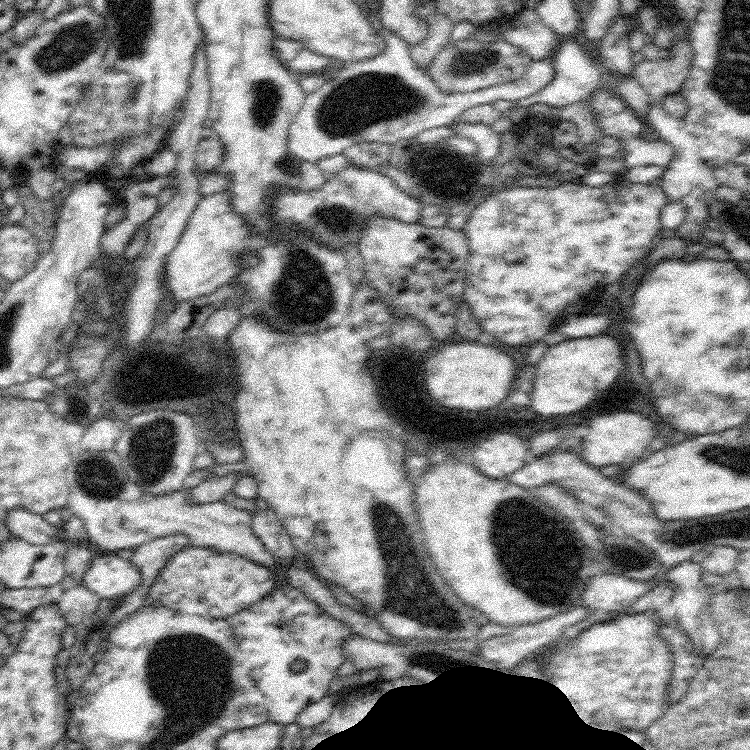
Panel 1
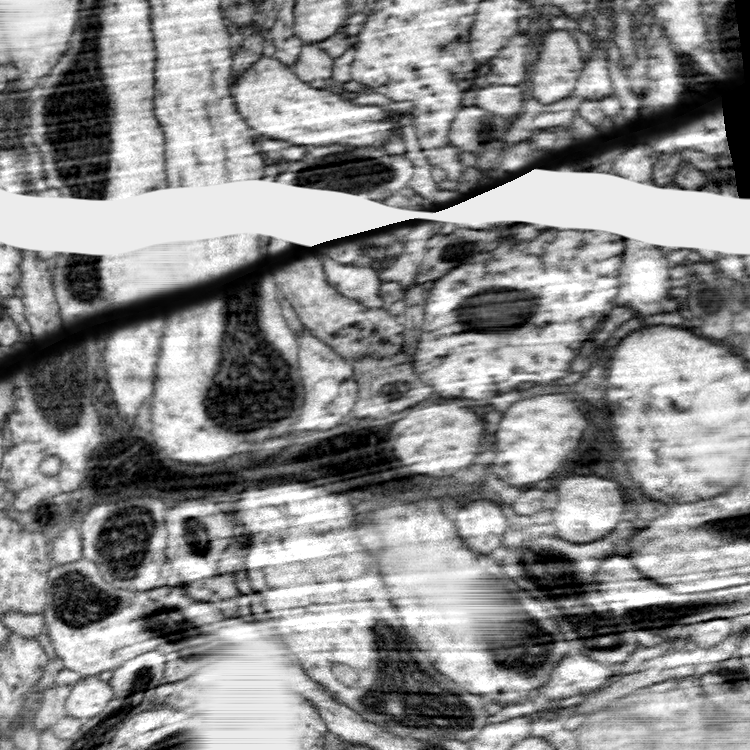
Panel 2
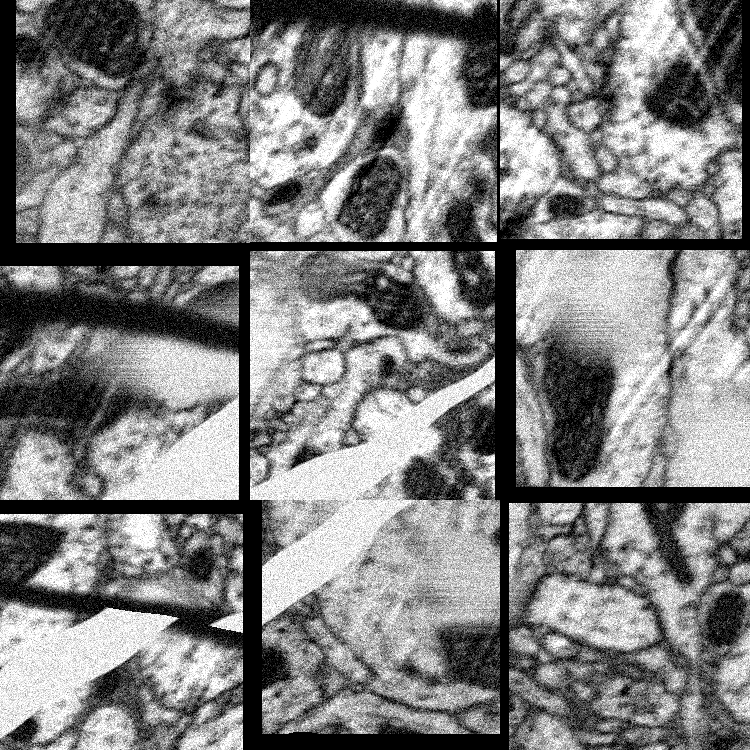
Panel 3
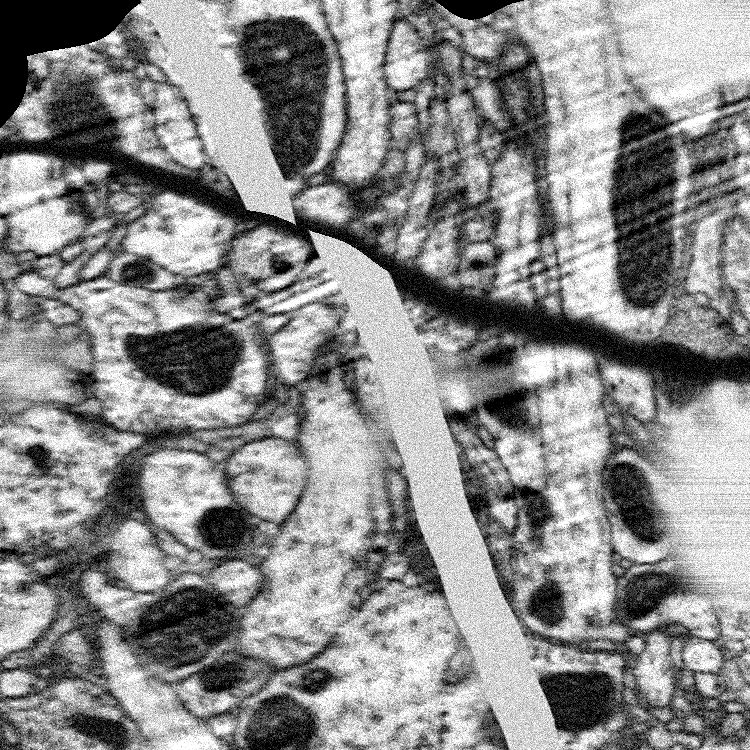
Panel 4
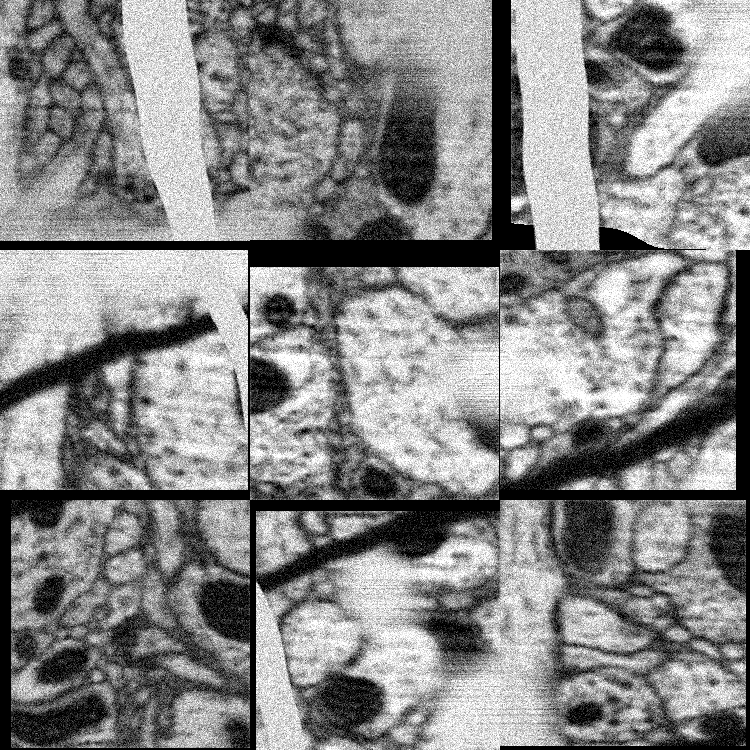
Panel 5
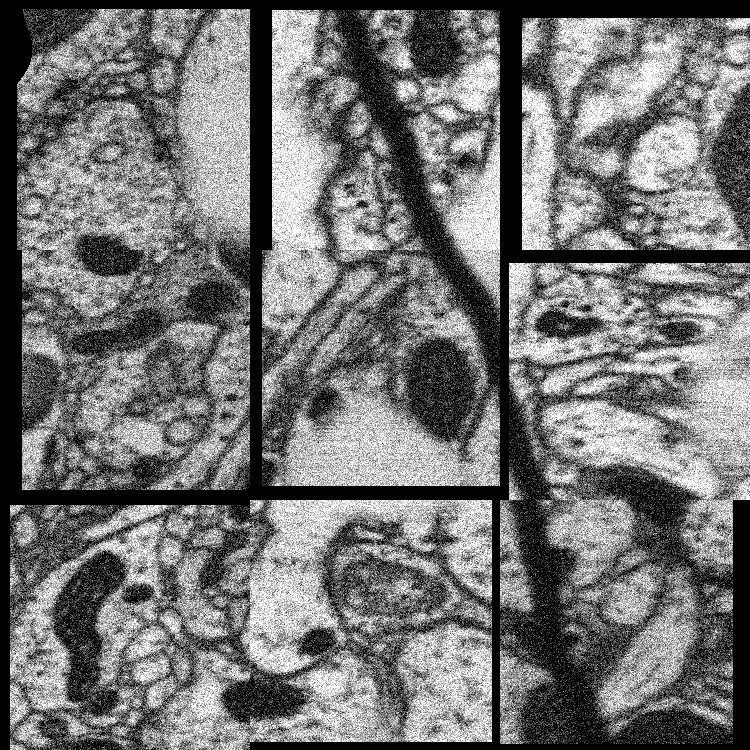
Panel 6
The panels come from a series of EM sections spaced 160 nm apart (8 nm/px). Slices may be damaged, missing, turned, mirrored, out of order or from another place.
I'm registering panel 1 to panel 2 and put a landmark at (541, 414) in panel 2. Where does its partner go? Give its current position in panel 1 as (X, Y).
(585, 352)

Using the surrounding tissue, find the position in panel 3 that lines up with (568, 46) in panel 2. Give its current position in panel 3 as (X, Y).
(529, 9)

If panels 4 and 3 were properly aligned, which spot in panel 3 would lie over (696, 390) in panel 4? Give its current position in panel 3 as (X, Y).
(314, 92)

